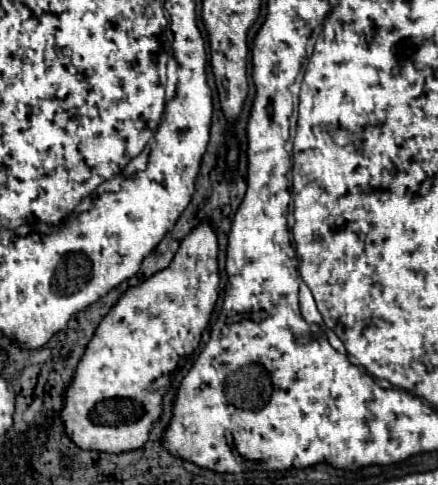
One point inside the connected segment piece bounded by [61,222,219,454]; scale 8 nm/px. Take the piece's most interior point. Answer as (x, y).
(110, 407)

